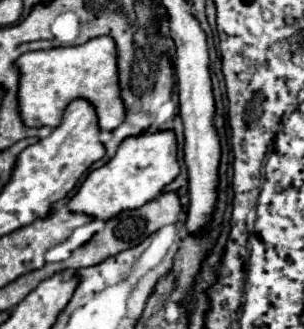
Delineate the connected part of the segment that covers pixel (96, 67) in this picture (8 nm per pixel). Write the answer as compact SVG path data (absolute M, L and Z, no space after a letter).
M103 35L75 47L55 47L47 51L25 53L17 59L17 65L21 71L19 109L25 125L57 127L63 119L65 107L79 97L91 101L97 109L101 131L113 131L119 127L119 123L123 123L125 107L121 99L117 47L113 37Z

